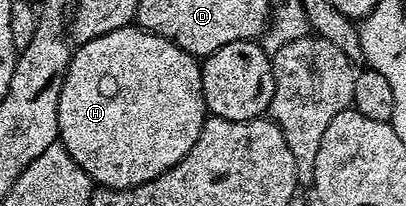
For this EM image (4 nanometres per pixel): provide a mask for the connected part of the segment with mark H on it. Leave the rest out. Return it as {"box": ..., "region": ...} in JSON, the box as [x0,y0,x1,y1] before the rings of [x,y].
{"box":[57,23,209,189],"region":[[[134,23],[121,27],[117,31],[109,31],[109,35],[101,35],[92,41],[84,41],[72,52],[71,61],[67,64],[67,74],[61,87],[61,99],[57,111],[59,141],[69,151],[71,158],[88,173],[96,186],[105,189],[132,189],[141,183],[149,183],[149,179],[157,179],[157,175],[161,175],[177,163],[181,163],[181,159],[185,159],[185,155],[189,155],[189,151],[193,151],[193,143],[197,143],[197,139],[201,135],[203,123],[209,116],[207,104],[203,98],[202,74],[200,62],[192,53],[186,53],[168,37],[150,33],[147,29],[140,29]]]}

